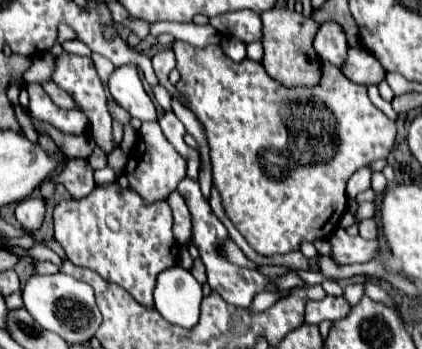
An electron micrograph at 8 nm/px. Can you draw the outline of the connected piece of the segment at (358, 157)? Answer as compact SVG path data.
M175 41L173 43L173 51L177 57L177 69L181 71L181 81L177 83L177 89L181 93L187 95L189 99L189 109L199 117L199 121L203 123L205 131L207 131L207 139L209 139L209 147L211 147L211 167L213 167L213 185L217 187L221 201L223 201L223 209L225 215L233 221L233 225L239 229L239 233L247 239L247 243L263 257L271 257L277 253L289 253L289 251L297 251L299 245L303 241L313 241L313 239L329 239L329 235L333 235L333 231L339 227L339 219L345 213L347 207L347 193L345 193L345 185L347 179L359 171L365 165L371 165L377 159L385 159L393 147L395 141L395 123L389 121L385 117L383 111L379 111L367 97L367 87L349 81L341 71L337 71L337 67L329 67L329 63L325 63L323 67L323 77L321 83L313 89L305 89L305 87L283 87L277 81L269 79L269 75L265 73L263 65L251 59L245 59L241 63L233 63L219 45L209 45L209 47L193 47L191 43L185 41Z

